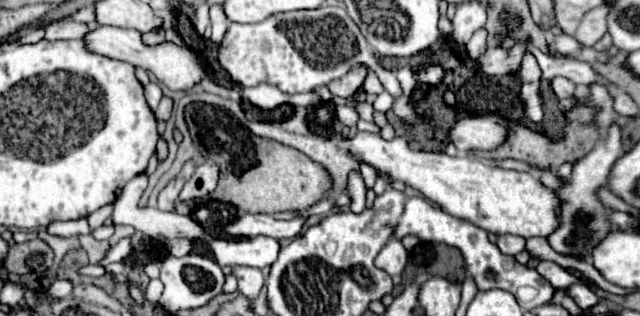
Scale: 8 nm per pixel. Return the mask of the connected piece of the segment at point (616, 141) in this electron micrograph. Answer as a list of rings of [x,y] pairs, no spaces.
[[[614,122],[606,128],[606,132],[600,136],[598,144],[594,146],[592,152],[588,152],[582,160],[578,160],[574,164],[572,170],[572,178],[558,190],[558,196],[562,198],[562,226],[548,238],[550,246],[564,256],[572,256],[572,254],[582,254],[582,256],[590,256],[590,250],[610,232],[614,230],[614,226],[608,224],[606,216],[608,210],[600,204],[596,190],[600,186],[606,186],[608,182],[608,174],[610,174],[610,166],[622,156],[622,132],[620,126]]]

